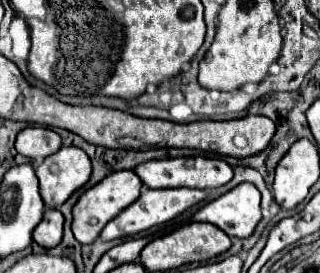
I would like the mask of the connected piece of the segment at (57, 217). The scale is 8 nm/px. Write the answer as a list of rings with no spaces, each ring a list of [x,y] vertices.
[[[45,209],[43,219],[39,223],[39,227],[35,227],[33,231],[33,239],[35,243],[39,243],[41,247],[55,247],[63,237],[63,215],[59,209]]]

